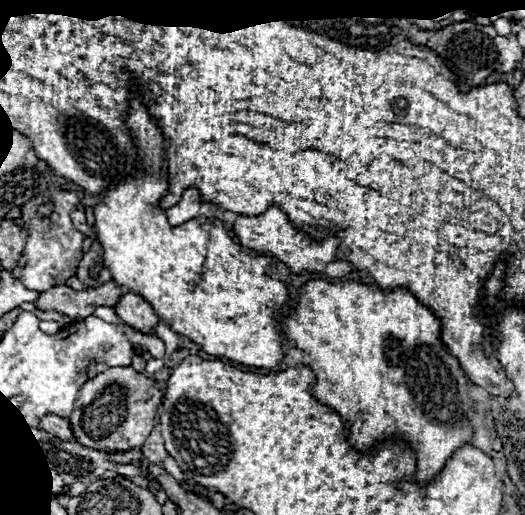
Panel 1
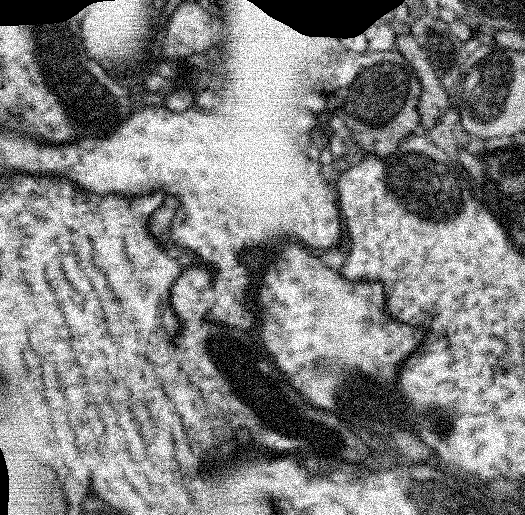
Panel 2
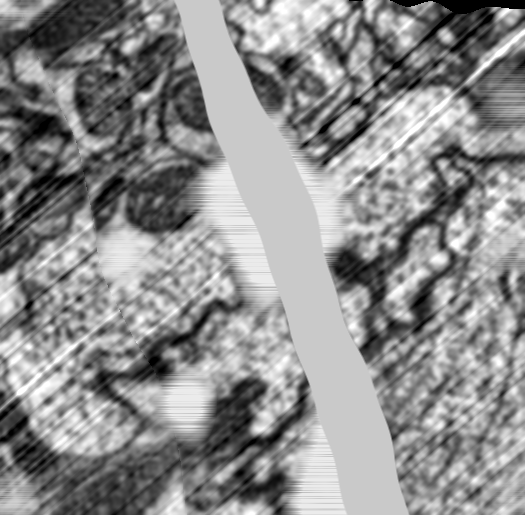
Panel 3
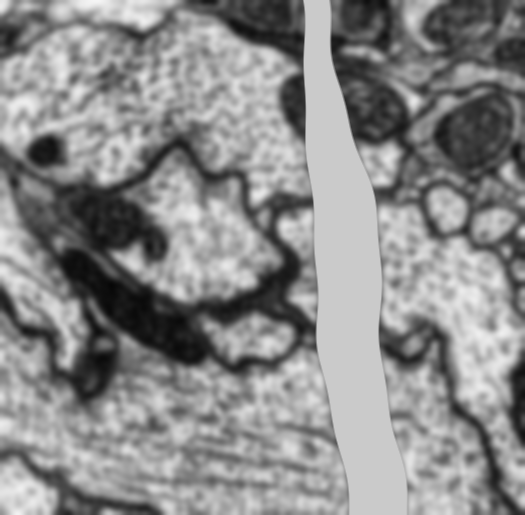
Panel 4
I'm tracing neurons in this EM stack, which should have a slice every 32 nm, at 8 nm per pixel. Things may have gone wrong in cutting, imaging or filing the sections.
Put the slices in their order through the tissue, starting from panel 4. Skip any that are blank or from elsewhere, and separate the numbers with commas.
4, 2, 3, 1

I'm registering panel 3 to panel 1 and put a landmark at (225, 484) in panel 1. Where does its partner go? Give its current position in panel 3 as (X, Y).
(119, 220)

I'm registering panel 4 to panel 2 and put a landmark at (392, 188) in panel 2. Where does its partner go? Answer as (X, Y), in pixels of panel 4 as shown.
(369, 137)

